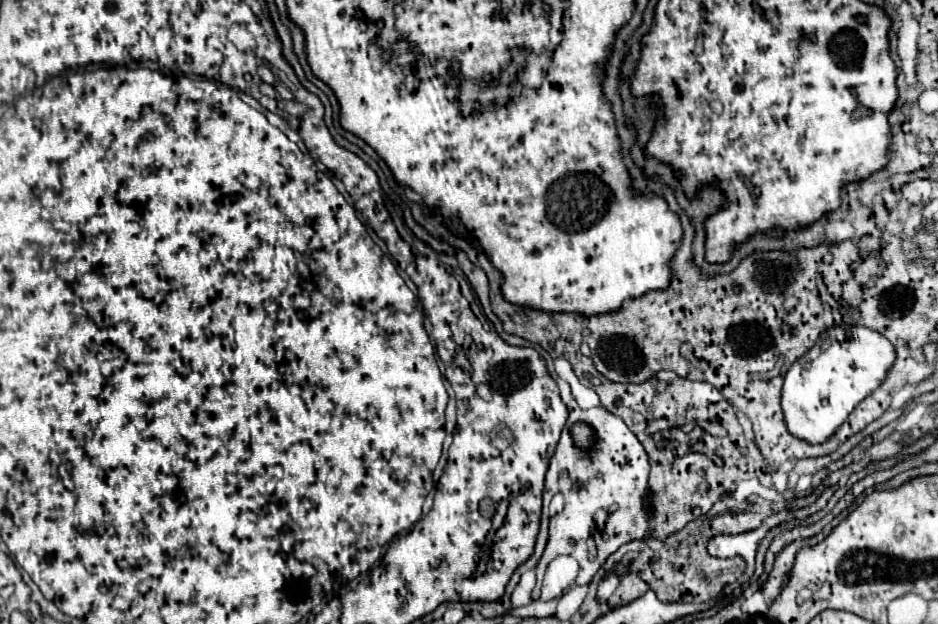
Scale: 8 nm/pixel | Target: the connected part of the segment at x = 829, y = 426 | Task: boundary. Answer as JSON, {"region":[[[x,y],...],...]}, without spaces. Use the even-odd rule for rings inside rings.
{"region":[[[834,325],[830,331],[832,333],[824,333],[828,341],[824,343],[818,341],[808,353],[804,353],[794,361],[794,365],[788,369],[784,377],[784,387],[782,387],[782,409],[788,431],[808,443],[826,441],[854,411],[854,407],[884,381],[886,371],[890,369],[896,357],[892,343],[874,329],[860,325]]]}

